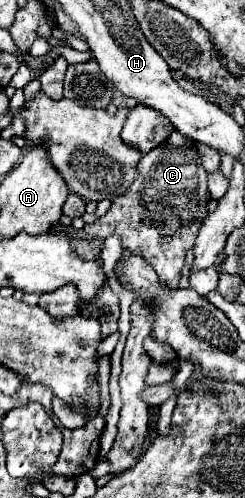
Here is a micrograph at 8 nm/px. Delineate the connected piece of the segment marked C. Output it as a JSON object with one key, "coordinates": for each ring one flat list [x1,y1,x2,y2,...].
{"coordinates":[[173,131,161,145,141,157,127,193,113,199,109,211,95,223,85,225,83,231,97,239,119,235,123,249,143,257,155,269,163,287,177,289,187,251,193,249,199,227,207,217,207,203,207,171,201,165,195,141]]}

